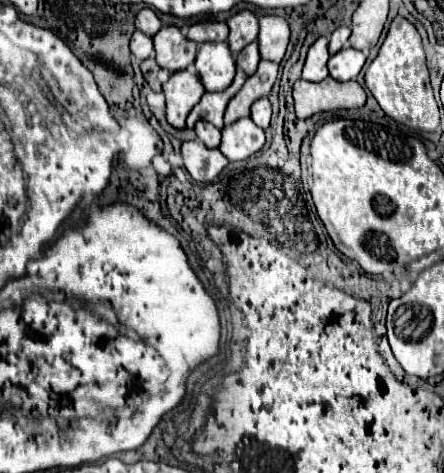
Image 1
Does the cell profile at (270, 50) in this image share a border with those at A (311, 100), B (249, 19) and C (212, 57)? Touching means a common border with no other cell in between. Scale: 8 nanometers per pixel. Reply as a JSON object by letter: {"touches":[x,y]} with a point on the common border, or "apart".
{"A":"apart","B":{"touches":[257,29]},"C":"apart"}

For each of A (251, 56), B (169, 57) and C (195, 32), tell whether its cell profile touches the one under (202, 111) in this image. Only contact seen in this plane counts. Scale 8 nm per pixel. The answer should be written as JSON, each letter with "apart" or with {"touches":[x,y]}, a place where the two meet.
{"A":{"touches":[243,71]},"B":"apart","C":"apart"}

